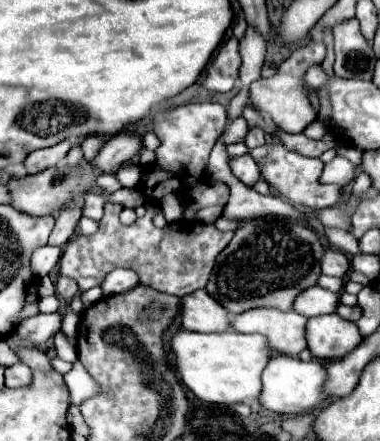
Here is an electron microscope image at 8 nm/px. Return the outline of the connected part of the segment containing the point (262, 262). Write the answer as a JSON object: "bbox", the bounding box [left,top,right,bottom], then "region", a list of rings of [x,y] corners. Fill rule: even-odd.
{"bbox":[207,217,323,315],"region":[[[255,217],[243,221],[231,243],[217,255],[207,293],[227,307],[231,315],[253,307],[277,307],[291,311],[293,299],[317,283],[323,243],[313,229],[301,221],[281,217]]]}

